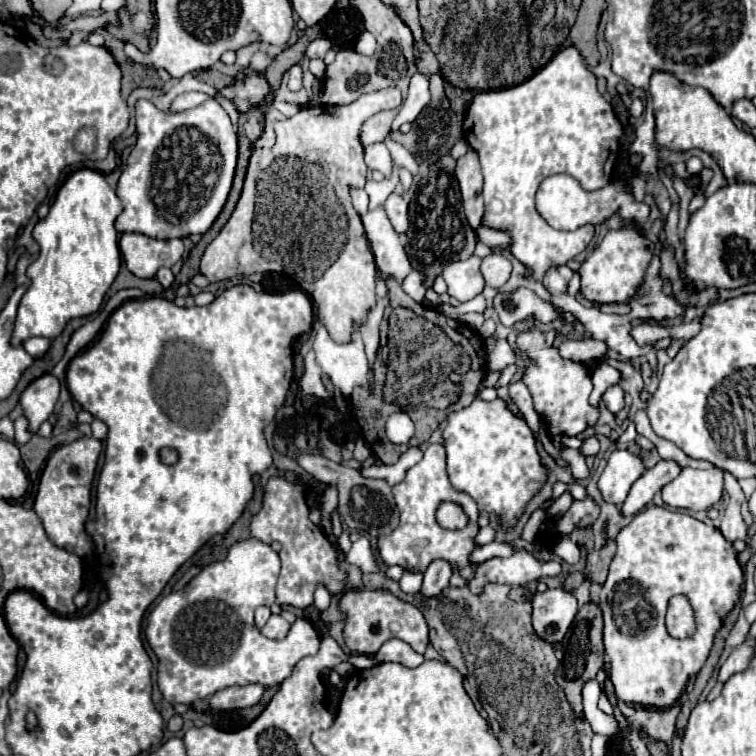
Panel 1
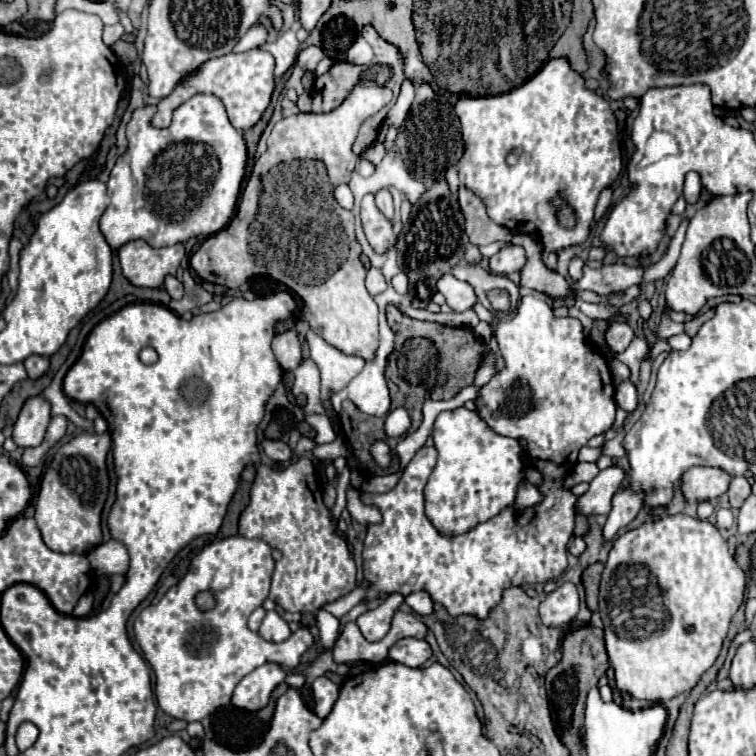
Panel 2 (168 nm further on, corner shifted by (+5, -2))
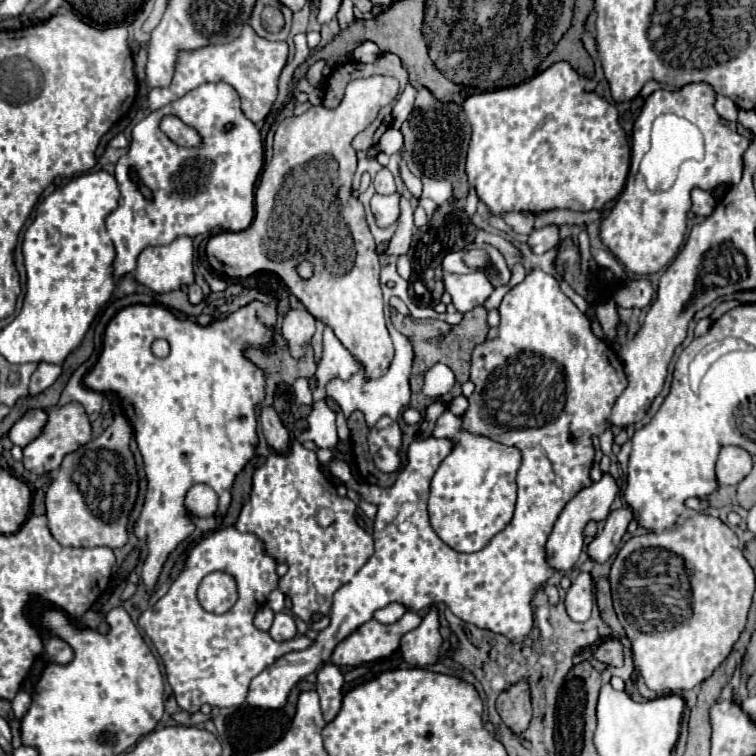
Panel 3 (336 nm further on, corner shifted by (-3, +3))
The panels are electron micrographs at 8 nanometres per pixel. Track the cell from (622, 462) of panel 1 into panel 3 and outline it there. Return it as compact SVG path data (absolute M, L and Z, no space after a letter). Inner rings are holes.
M604 473L602 479L598 483L592 483L590 487L582 489L562 511L562 515L558 517L558 521L554 523L554 529L552 529L552 535L546 543L546 553L548 553L548 561L554 569L560 569L560 571L566 571L566 569L572 569L580 557L580 551L582 551L582 545L584 545L584 527L590 523L590 521L604 521L610 513L610 505L614 503L618 495L618 485L616 485L616 479L610 475L610 473Z

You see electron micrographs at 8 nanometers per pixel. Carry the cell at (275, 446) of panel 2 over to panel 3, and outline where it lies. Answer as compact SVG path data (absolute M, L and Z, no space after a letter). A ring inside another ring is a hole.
M266 407L266 409L262 409L260 419L262 419L262 431L264 431L268 445L278 453L286 453L290 447L290 433L282 425L276 411L272 407Z

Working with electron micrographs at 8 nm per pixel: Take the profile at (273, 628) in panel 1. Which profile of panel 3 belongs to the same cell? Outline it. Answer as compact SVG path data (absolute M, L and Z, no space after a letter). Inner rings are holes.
M276 613L274 617L274 623L268 631L272 635L272 639L276 641L286 641L286 639L292 639L296 635L296 625L294 625L294 619L292 615L288 613Z

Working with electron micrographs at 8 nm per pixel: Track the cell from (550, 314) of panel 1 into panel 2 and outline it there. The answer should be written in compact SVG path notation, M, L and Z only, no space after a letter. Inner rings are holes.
M460 262L456 264L450 274L454 274L454 278L462 278L462 280L468 280L468 284L474 286L476 290L476 296L478 296L478 302L484 304L484 306L490 306L488 298L486 298L486 292L494 290L494 288L500 288L500 290L508 290L510 294L510 300L512 300L512 306L516 306L518 302L518 286L514 282L510 282L506 276L500 276L500 274L492 274L484 268L480 268L478 264L470 264L470 262Z

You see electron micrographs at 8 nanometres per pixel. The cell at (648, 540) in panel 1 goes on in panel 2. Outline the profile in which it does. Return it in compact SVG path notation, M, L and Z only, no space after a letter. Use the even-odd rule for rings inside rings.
M672 514L672 516L664 516L662 520L656 520L656 522L644 522L640 528L628 530L626 534L618 536L610 554L608 554L608 562L604 566L602 586L600 586L600 616L602 616L602 622L604 622L606 650L608 650L608 656L610 656L610 664L616 672L618 690L626 690L634 698L648 700L648 702L662 702L662 700L670 700L678 694L690 692L698 684L700 676L716 662L716 658L720 654L720 648L722 648L722 642L728 634L730 620L734 618L740 604L744 602L744 588L746 588L744 572L738 568L734 556L730 554L728 542L722 538L718 528L712 526L708 520L698 520L698 518L694 520L686 514Z

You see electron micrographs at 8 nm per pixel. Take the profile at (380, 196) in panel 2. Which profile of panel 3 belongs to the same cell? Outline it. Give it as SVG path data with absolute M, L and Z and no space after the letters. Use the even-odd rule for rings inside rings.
M384 167L382 171L378 171L378 175L374 177L374 187L376 187L376 193L380 193L380 195L396 193L394 177L392 177L392 173L390 173L386 167Z

